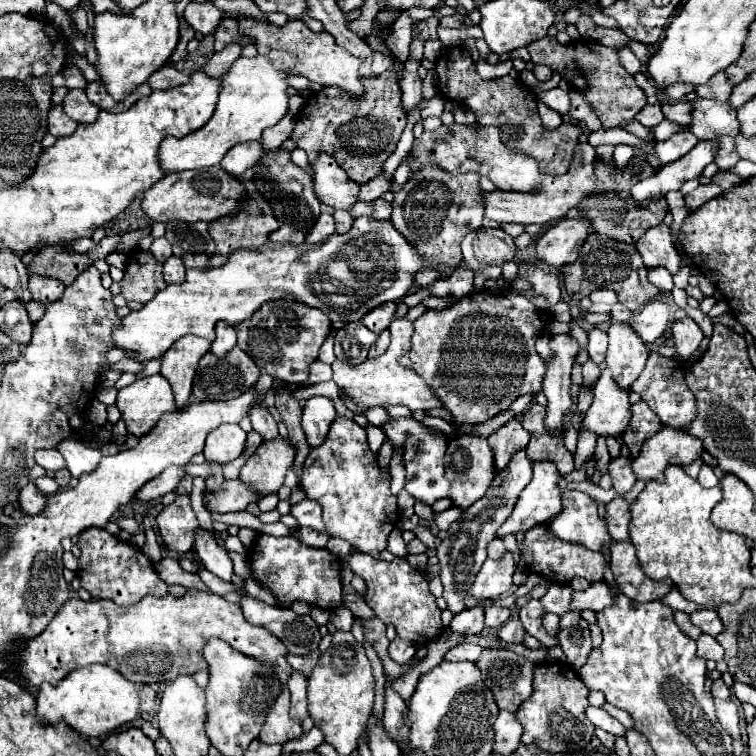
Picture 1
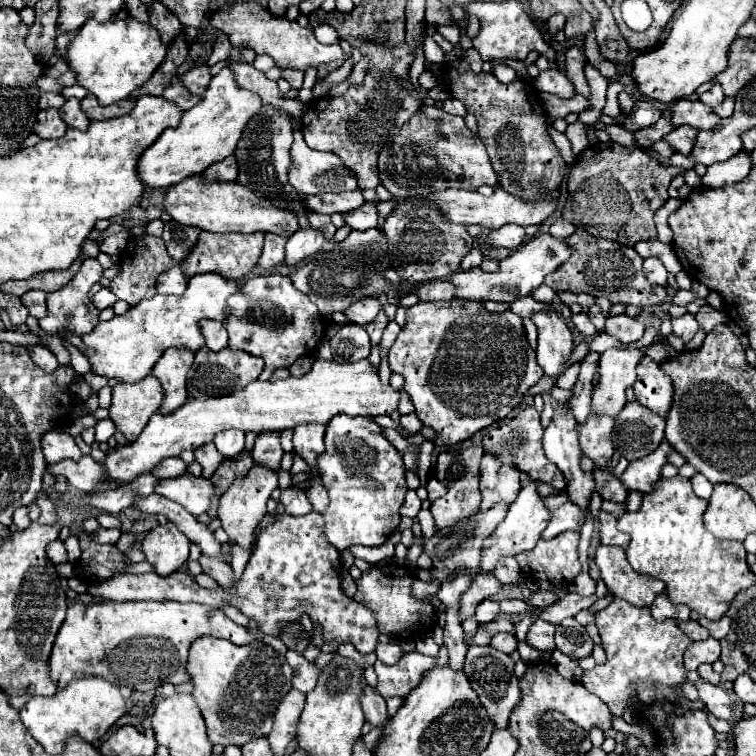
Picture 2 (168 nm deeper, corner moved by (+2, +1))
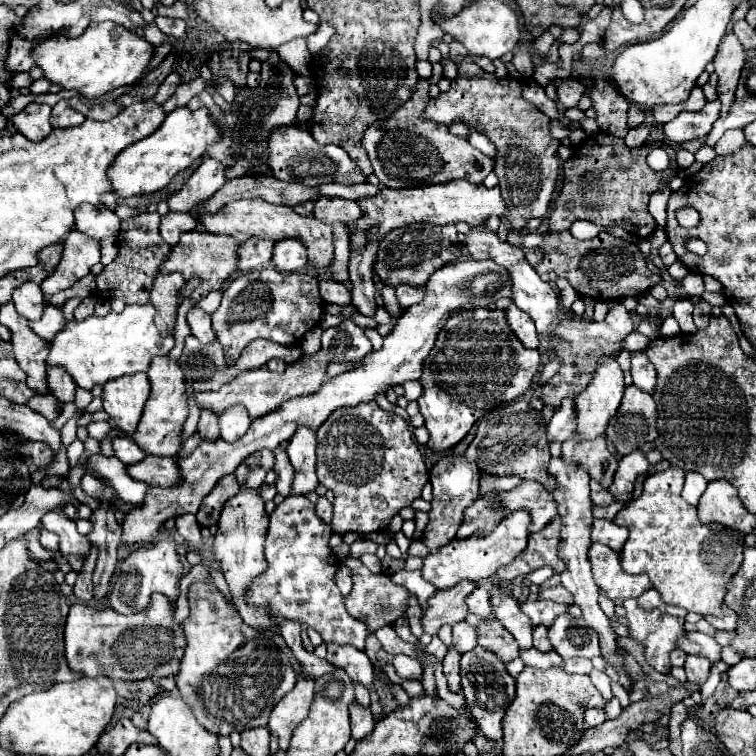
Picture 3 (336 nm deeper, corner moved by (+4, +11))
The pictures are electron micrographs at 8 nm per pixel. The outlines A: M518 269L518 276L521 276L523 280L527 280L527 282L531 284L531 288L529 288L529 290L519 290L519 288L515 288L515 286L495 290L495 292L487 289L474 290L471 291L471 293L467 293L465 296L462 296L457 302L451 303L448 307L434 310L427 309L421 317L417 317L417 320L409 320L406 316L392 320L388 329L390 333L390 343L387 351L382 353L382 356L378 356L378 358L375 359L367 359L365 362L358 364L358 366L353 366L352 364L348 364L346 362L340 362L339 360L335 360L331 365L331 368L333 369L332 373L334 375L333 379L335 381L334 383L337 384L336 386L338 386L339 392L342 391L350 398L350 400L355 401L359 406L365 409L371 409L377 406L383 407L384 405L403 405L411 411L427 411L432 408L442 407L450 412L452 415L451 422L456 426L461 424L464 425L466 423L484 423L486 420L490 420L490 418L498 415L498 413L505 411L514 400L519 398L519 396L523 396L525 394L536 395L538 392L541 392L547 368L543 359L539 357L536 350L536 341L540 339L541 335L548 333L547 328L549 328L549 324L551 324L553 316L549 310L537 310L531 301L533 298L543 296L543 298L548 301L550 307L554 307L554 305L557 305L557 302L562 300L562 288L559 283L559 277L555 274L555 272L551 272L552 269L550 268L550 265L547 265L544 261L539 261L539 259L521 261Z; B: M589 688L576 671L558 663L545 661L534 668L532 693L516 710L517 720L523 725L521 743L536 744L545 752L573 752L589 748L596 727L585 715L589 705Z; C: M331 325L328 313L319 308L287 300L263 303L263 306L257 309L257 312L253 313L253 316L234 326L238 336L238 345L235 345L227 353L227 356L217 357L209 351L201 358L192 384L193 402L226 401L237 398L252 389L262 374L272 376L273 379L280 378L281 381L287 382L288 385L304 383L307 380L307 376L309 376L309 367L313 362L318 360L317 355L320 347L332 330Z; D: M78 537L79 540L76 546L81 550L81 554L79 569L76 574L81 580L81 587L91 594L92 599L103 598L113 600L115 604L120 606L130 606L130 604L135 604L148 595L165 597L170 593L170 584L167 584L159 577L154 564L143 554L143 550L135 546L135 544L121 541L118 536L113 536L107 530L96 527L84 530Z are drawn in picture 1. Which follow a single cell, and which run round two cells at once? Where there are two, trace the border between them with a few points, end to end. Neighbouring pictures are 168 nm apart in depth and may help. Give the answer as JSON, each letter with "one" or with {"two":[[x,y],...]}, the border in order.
{"A":{"two":[[414,321],[410,350],[399,361],[411,366],[435,390],[442,406]]},"B":"one","C":{"two":[[238,344],[251,359],[262,373]]},"D":"one"}

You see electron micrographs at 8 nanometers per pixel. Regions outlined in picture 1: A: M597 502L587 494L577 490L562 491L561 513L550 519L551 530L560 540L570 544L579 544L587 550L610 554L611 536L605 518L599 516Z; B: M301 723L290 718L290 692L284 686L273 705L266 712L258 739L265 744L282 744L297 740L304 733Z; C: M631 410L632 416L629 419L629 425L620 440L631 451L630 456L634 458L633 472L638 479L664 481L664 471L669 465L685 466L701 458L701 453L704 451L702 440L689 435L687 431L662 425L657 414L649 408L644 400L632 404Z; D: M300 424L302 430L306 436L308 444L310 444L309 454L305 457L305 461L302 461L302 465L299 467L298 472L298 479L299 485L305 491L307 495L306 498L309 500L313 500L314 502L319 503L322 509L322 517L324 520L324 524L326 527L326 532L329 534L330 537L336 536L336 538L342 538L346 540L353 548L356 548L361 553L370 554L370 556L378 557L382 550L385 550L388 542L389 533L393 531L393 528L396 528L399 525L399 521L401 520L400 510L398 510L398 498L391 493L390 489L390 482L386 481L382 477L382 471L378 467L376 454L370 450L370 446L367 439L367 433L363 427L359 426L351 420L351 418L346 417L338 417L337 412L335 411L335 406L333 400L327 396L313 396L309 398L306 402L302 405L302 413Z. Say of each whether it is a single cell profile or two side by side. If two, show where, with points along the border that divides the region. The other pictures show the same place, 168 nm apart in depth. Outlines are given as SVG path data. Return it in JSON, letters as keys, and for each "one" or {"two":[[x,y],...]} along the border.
{"A":"one","B":"one","C":{"two":[[662,425],[641,445],[634,458]]},"D":{"two":[[337,417],[328,427],[324,439],[318,445],[310,447]]}}

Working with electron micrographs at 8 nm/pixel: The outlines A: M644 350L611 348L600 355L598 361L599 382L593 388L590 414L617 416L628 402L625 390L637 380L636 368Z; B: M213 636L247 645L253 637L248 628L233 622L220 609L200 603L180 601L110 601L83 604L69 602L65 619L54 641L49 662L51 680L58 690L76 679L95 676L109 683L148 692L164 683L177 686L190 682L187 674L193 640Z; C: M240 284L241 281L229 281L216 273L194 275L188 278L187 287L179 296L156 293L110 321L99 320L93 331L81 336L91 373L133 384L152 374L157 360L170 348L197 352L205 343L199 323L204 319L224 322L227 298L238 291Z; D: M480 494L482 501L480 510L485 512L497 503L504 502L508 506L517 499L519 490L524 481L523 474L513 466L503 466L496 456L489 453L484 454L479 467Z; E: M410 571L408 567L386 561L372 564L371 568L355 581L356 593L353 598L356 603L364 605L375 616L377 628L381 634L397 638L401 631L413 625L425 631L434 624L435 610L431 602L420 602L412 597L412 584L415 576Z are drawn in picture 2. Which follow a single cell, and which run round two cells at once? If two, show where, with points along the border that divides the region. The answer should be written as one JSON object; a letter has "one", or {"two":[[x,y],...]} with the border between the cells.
{"A":"one","B":"one","C":"one","D":"one","E":"one"}

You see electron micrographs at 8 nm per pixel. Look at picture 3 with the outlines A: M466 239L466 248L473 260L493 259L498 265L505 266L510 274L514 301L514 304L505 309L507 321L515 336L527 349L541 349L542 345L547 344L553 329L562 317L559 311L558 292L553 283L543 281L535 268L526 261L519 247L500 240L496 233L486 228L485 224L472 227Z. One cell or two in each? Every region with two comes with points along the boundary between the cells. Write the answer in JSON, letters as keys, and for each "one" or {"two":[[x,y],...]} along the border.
{"A":{"two":[[514,304],[533,321],[541,345]]}}

